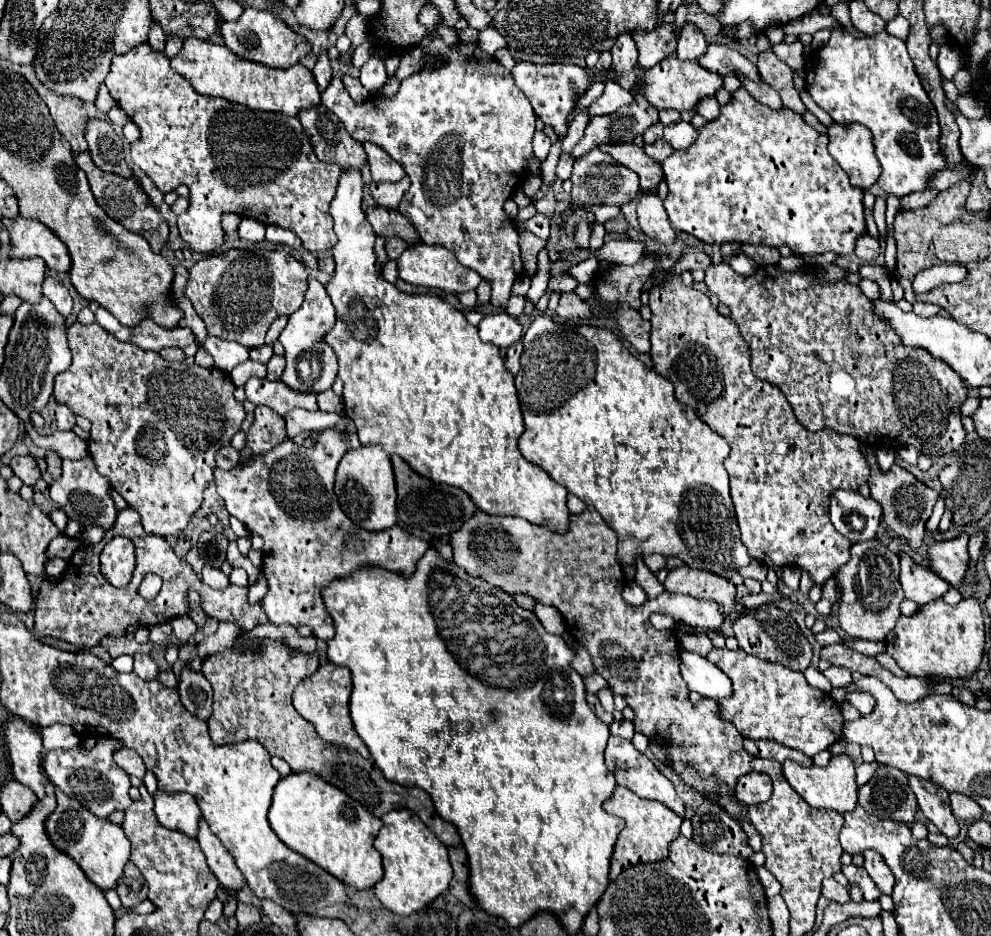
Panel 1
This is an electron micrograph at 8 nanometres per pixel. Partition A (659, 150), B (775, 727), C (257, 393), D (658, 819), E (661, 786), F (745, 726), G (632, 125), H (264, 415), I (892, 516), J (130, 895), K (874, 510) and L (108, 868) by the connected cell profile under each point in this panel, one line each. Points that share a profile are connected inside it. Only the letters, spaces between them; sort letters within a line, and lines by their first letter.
A
B F
C
D
E
G
H
I
J
K
L

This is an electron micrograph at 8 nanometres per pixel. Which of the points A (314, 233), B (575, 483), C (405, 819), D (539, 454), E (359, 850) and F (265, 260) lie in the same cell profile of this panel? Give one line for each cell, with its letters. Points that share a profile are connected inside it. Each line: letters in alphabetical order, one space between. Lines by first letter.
A
B D
C
E
F

